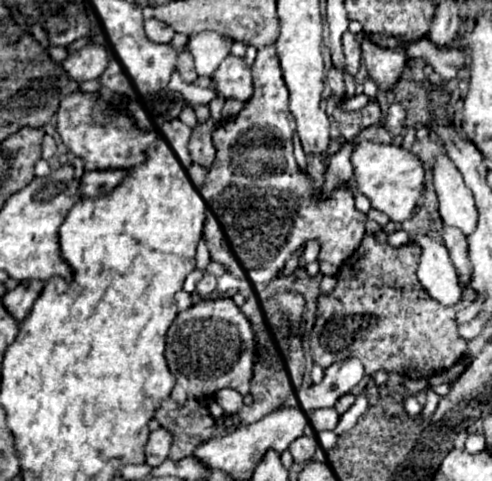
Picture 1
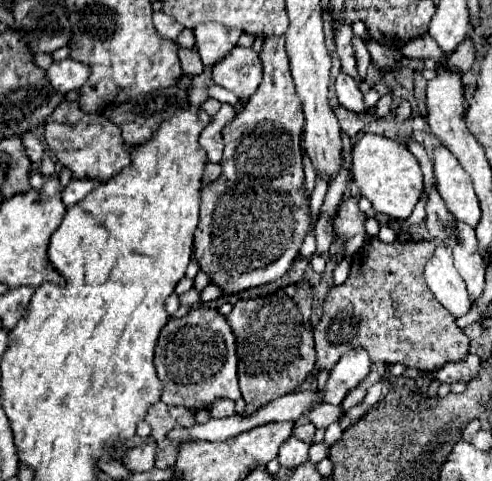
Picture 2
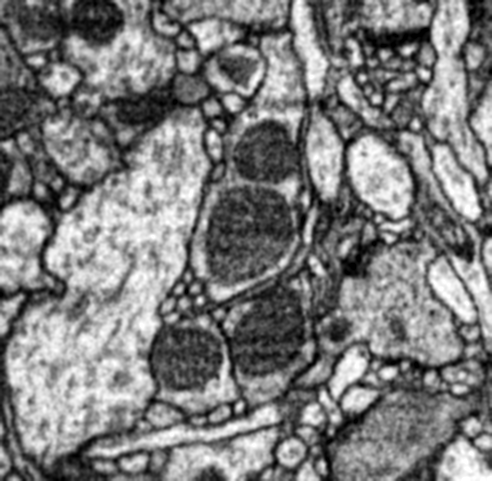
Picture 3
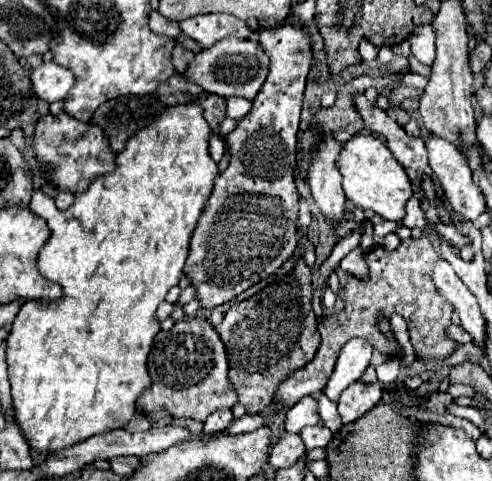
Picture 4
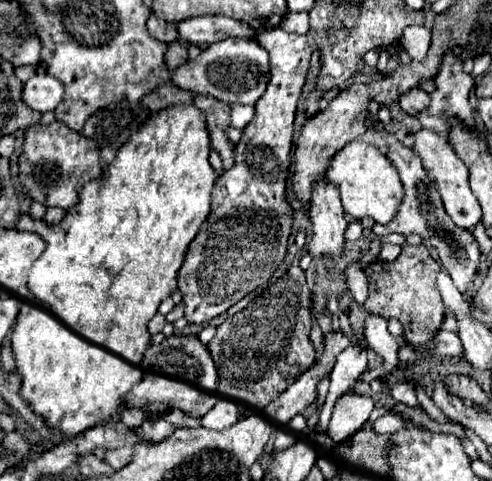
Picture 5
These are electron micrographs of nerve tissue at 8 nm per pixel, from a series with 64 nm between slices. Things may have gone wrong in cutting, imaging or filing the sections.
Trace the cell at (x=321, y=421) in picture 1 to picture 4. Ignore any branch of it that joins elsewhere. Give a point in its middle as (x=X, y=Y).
(x=305, y=413)

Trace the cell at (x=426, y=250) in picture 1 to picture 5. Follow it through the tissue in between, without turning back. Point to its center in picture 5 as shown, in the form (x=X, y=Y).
(x=482, y=348)

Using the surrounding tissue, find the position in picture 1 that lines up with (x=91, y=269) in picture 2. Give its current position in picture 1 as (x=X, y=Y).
(x=96, y=266)

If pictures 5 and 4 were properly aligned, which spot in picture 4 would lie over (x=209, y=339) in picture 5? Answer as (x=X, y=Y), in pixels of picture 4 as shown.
(x=214, y=328)

